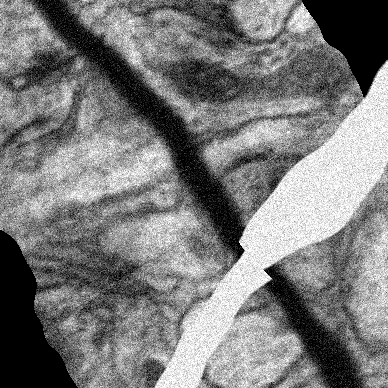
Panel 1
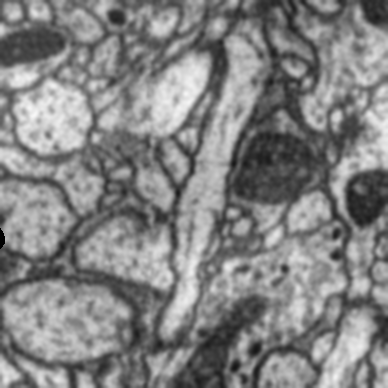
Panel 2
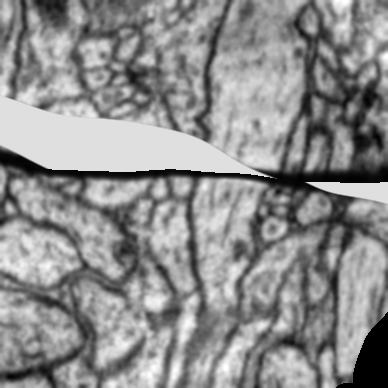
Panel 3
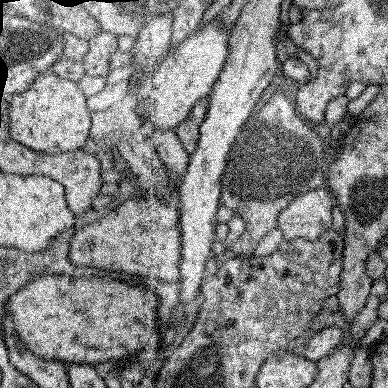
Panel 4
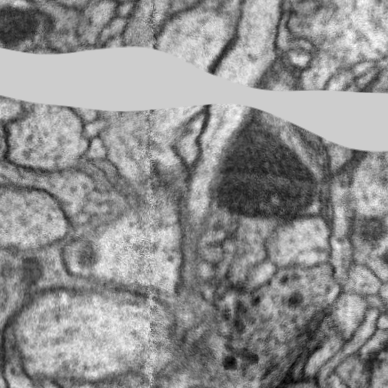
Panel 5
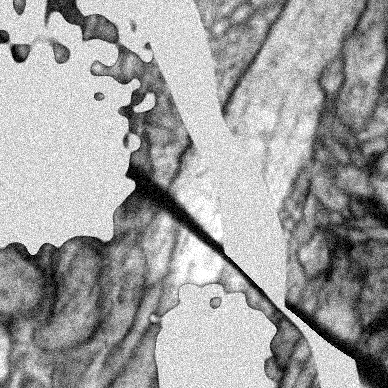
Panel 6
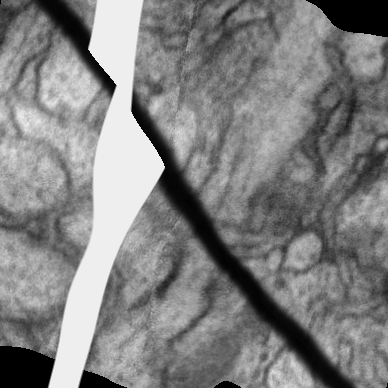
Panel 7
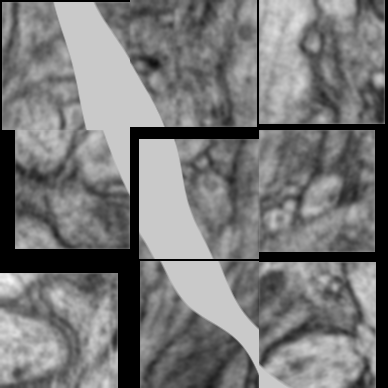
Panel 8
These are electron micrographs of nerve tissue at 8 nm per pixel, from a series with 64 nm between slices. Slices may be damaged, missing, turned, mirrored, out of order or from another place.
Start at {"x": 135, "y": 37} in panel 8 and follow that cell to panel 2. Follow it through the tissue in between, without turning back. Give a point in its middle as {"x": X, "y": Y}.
{"x": 87, "y": 30}

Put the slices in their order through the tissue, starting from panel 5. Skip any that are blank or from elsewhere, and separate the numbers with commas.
5, 4, 2, 1, 7, 8, 3, 6

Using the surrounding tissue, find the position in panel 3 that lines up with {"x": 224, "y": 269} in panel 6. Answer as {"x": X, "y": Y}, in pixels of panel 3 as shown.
{"x": 258, "y": 250}

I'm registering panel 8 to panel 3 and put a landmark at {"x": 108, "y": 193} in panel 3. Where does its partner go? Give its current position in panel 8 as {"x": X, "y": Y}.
{"x": 97, "y": 175}

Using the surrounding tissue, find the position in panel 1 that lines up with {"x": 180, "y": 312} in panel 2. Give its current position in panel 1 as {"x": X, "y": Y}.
{"x": 249, "y": 136}

